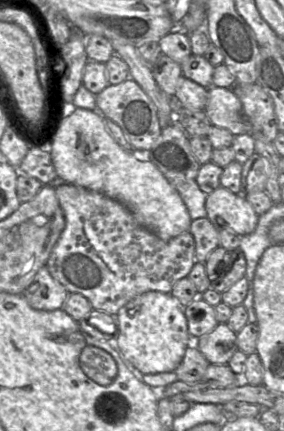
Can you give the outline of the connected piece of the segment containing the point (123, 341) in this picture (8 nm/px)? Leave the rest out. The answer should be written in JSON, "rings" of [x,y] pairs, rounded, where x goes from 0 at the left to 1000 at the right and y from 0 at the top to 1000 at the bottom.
{"rings":[[[507,677],[433,712],[412,729],[415,782],[401,796],[430,828],[500,868],[616,861],[658,810],[665,770],[648,712],[602,680]]]}

